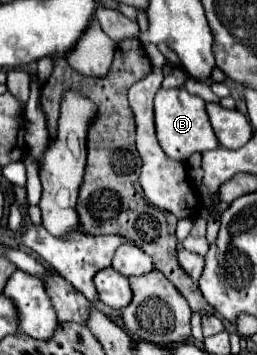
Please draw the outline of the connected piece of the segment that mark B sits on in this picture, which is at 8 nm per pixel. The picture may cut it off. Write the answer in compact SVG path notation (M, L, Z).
M161 89L155 97L155 129L161 149L169 159L185 163L193 153L203 153L219 147L215 131L207 119L205 101L201 97L189 95L185 89Z

